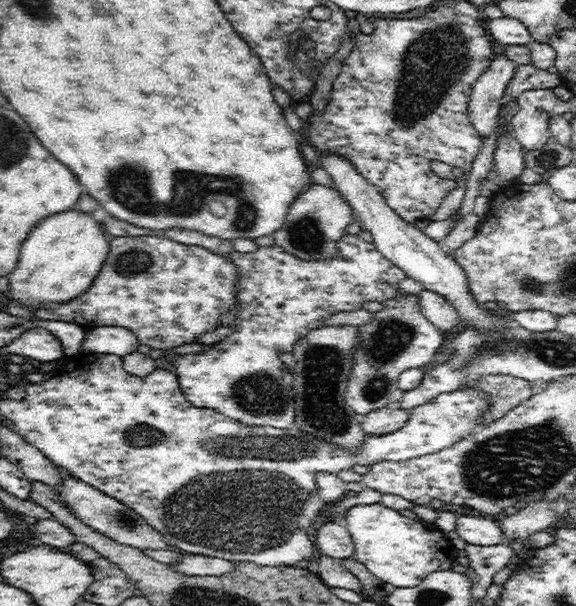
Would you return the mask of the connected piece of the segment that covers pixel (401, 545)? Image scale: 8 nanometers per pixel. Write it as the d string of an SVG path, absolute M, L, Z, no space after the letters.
M351 503L343 509L343 517L346 527L351 534L354 546L354 558L358 558L366 568L380 580L389 582L396 587L413 587L418 586L430 572L434 570L450 570L456 564L456 549L446 538L444 532L436 528L426 528L420 522L414 522L412 518L400 514L399 510L376 504L353 504Z

